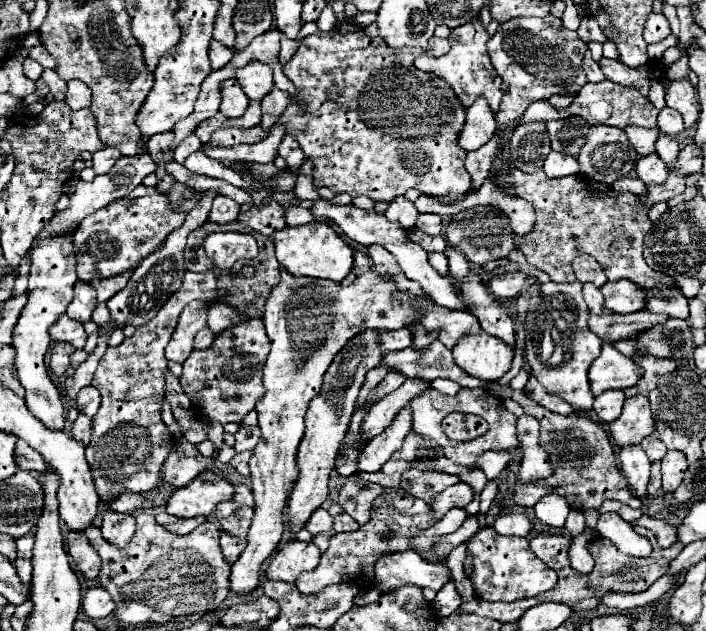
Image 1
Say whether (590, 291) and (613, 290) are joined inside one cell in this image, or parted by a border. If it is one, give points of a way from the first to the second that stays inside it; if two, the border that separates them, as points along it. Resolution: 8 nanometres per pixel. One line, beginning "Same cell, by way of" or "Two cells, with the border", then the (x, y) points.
Two cells, with the border (600, 288), (600, 291), (602, 292), (604, 298), (605, 310)

